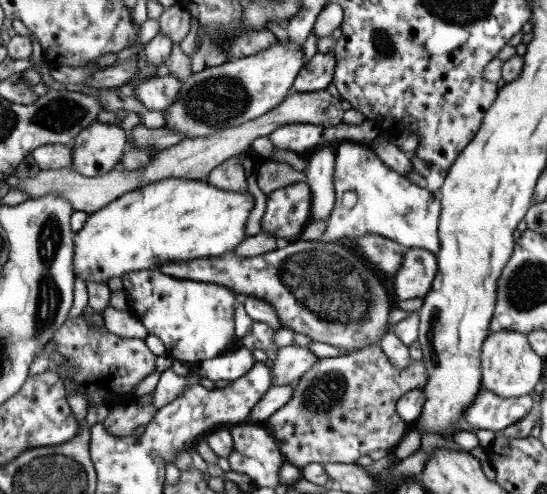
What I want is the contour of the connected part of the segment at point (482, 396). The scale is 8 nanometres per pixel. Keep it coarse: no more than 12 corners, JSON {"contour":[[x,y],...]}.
{"contour":[[484,389],[462,411],[474,430],[501,432],[524,418],[531,394]]}

